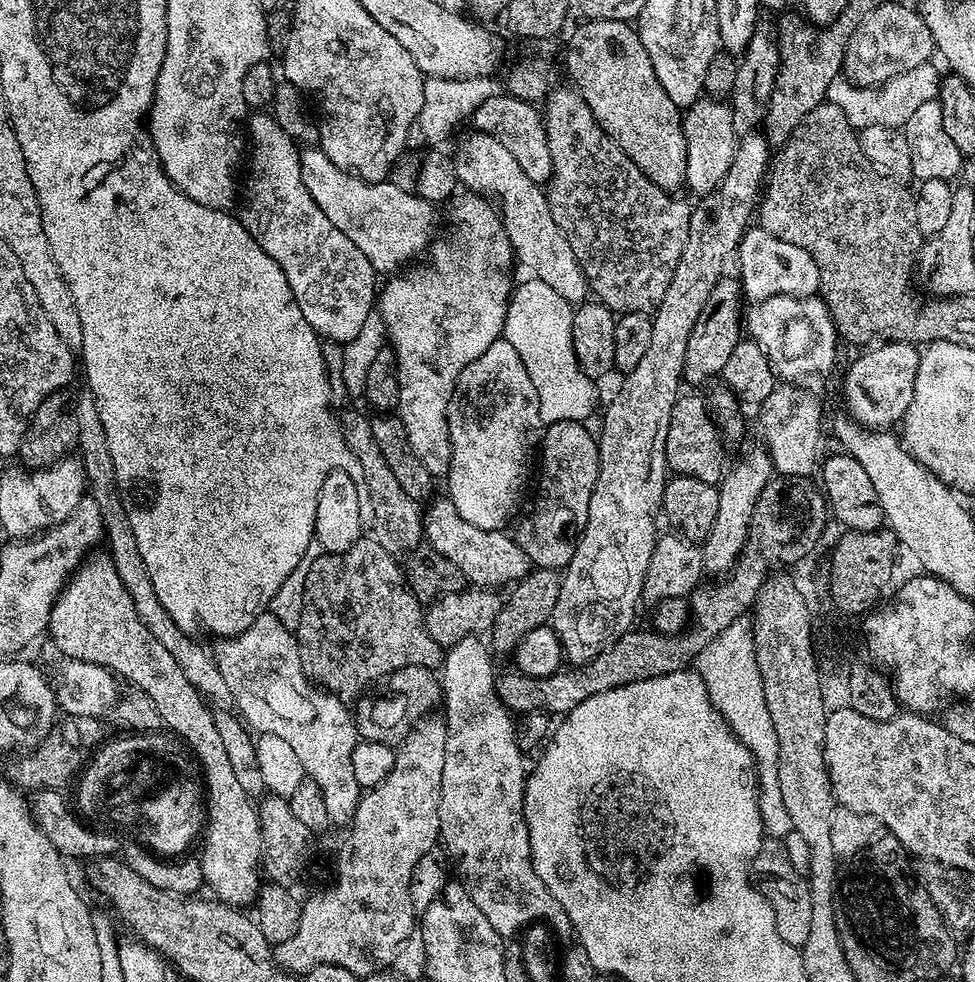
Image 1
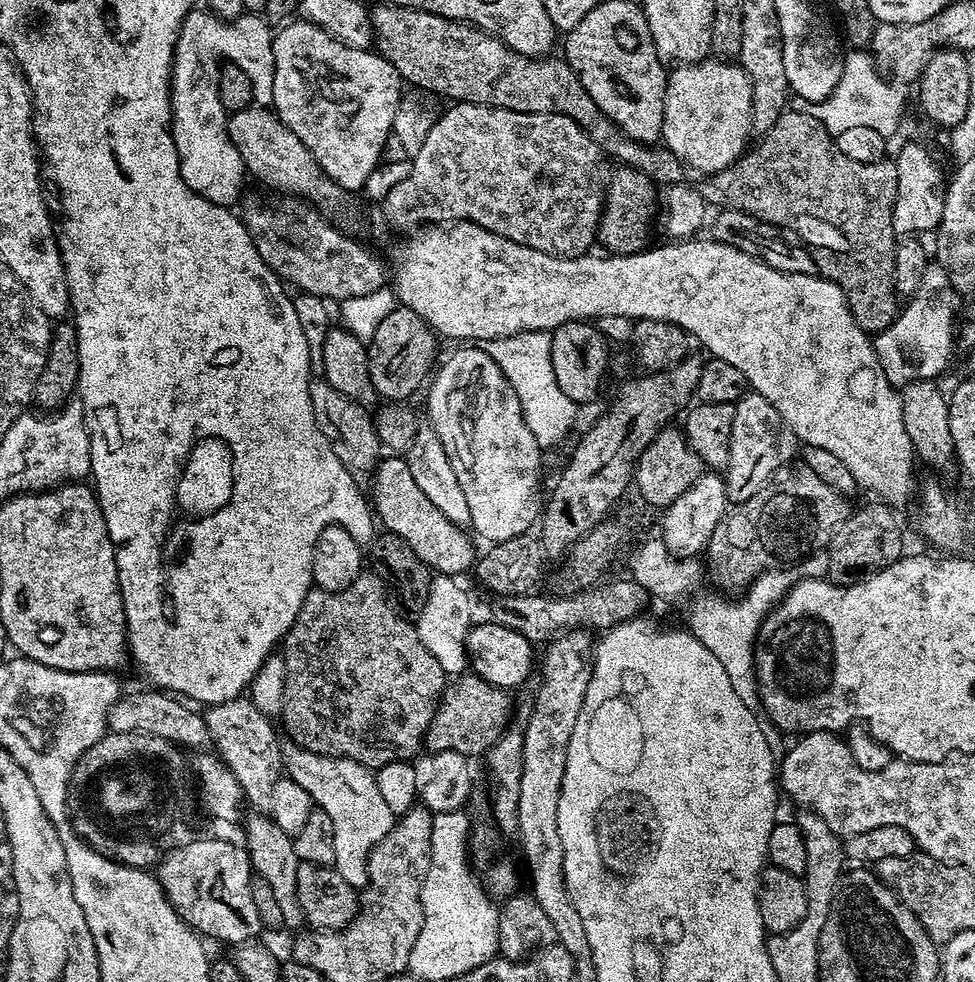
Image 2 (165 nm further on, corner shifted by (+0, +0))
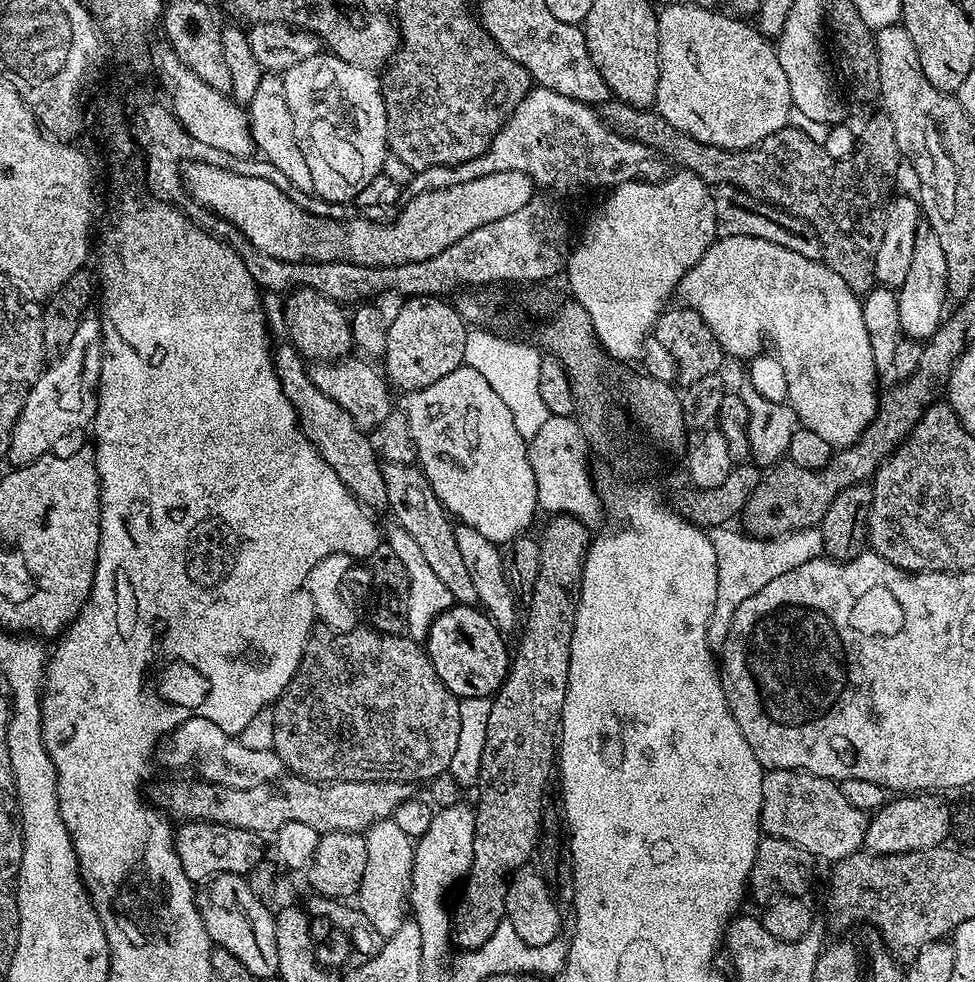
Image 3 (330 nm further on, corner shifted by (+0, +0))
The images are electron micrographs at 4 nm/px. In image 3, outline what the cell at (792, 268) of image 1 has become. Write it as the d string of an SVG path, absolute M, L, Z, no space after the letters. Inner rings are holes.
M732 184L719 185L712 193L714 214L716 215L716 234L722 236L749 236L750 238L766 238L766 242L774 242L778 246L786 246L786 250L794 250L794 254L802 254L802 258L820 260L824 251L816 232L809 224L803 224L796 216L775 208L772 204L763 204L741 188Z

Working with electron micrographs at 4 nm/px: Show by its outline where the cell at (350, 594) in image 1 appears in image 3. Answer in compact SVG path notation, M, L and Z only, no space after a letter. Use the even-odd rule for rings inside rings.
M323 626L313 627L308 637L302 658L298 662L298 670L294 678L284 688L283 694L276 700L271 709L274 724L274 740L272 751L282 758L285 769L291 775L301 776L307 780L331 782L345 780L346 782L366 782L367 780L399 780L401 782L431 782L437 776L449 771L454 750L457 749L459 732L460 700L438 678L434 666L430 662L427 651L417 641L407 635L385 635L372 626L357 626L349 632L332 632Z

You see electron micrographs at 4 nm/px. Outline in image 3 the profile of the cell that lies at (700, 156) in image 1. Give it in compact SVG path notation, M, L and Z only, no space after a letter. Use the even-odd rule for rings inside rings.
M668 4L659 9L656 25L660 73L654 108L663 120L680 131L681 136L689 136L710 146L739 150L753 148L762 142L762 138L770 138L770 134L789 127L794 109L790 82L786 82L773 43L751 23L727 15L711 12L700 4Z

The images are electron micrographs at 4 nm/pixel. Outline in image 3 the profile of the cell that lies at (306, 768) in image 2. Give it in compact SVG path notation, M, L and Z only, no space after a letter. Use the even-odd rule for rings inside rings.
M391 818L380 820L367 829L366 874L356 895L356 906L385 938L397 932L404 923L412 890L413 837L402 834L398 822Z

